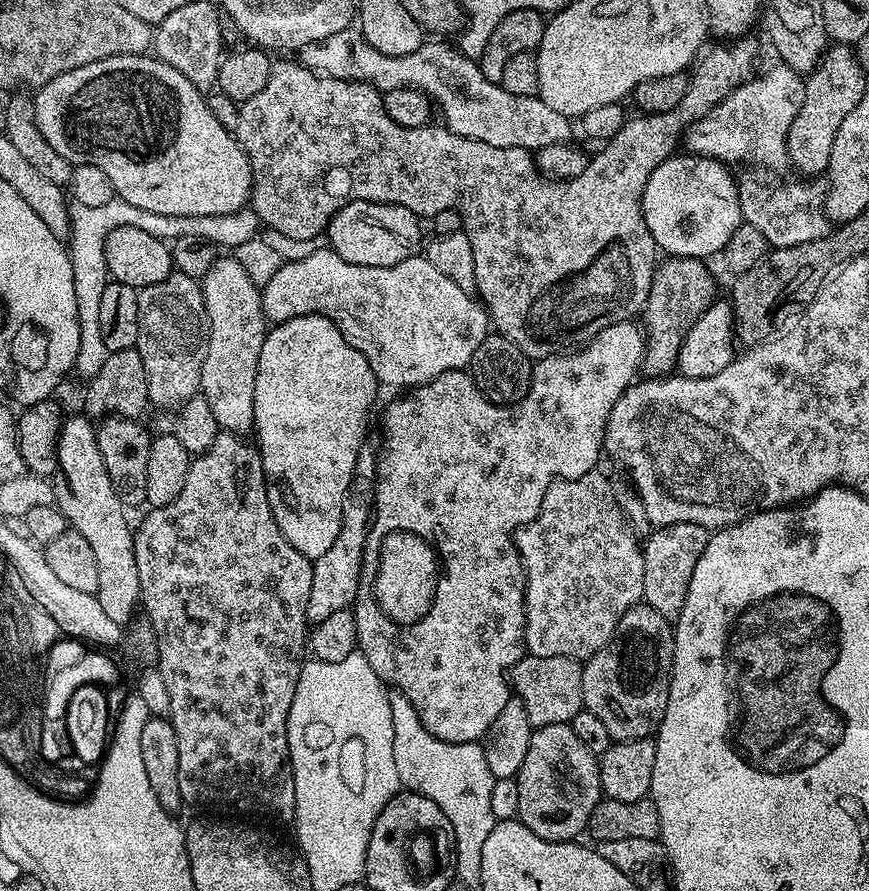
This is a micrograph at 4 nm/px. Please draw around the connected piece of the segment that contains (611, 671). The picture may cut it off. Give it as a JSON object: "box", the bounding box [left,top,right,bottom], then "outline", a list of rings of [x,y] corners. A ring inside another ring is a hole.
{"box":[583,602,675,741],"outline":[[[641,602],[622,614],[608,645],[583,661],[584,708],[606,725],[613,741],[655,737],[666,714],[675,645],[670,621]]]}

